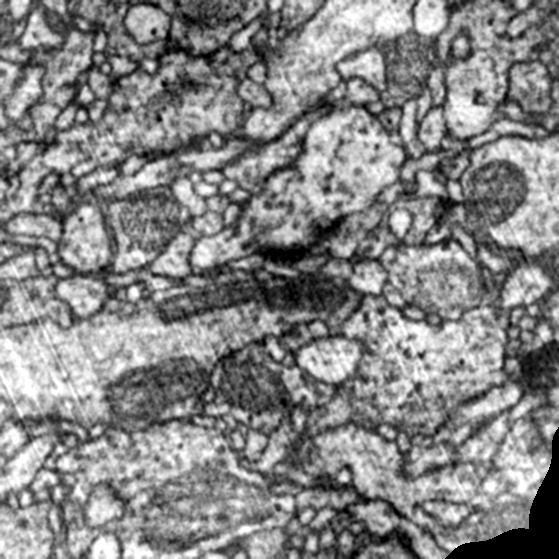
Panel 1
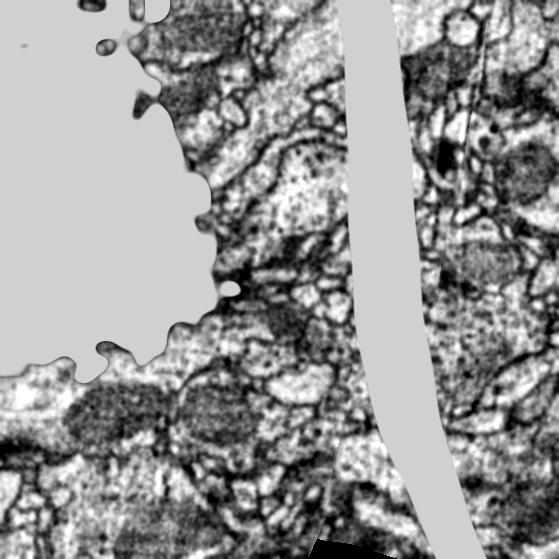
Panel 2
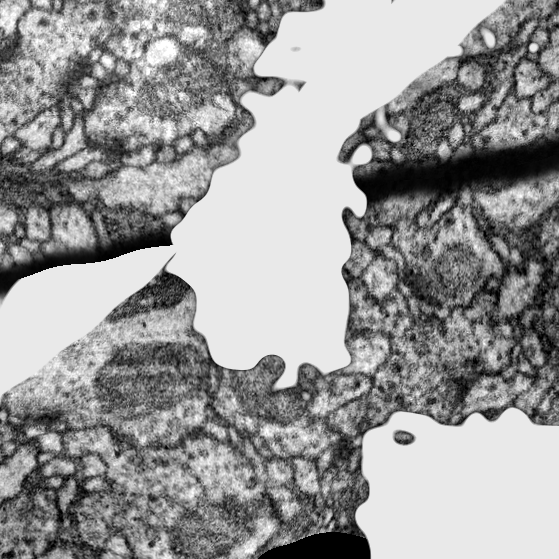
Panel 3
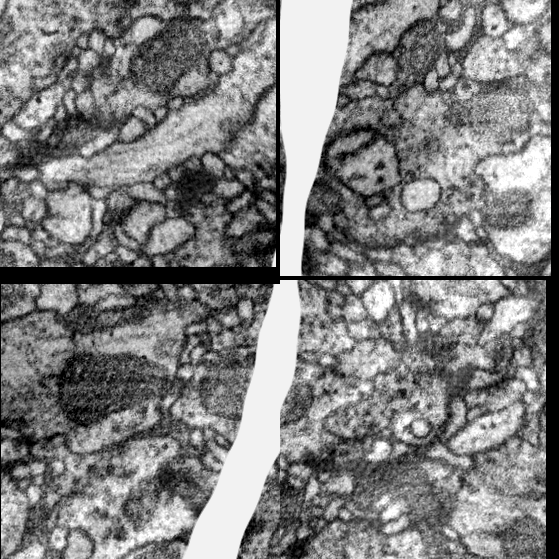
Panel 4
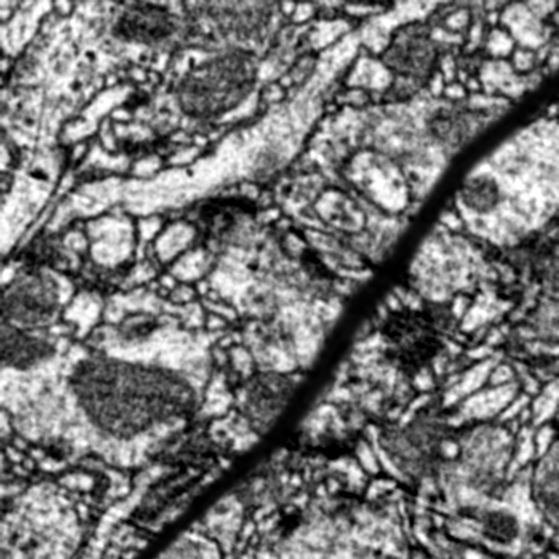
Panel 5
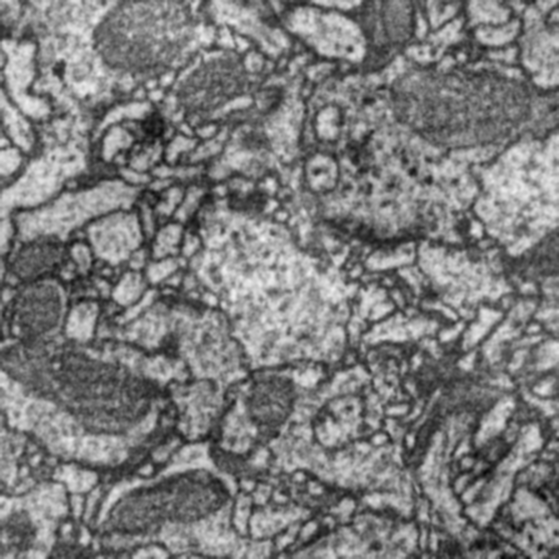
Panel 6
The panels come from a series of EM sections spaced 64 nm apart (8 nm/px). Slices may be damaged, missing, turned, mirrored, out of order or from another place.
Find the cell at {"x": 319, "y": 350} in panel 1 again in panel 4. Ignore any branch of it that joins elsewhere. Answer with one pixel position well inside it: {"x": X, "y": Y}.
{"x": 369, "y": 359}

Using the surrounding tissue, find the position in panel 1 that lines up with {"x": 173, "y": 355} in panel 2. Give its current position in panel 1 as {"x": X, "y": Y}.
{"x": 206, "y": 330}

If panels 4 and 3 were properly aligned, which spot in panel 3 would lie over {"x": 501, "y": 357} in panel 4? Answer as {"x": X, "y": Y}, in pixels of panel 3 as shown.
{"x": 506, "y": 350}

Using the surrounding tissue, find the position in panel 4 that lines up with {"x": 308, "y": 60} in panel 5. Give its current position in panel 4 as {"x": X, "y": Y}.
{"x": 257, "y": 27}

